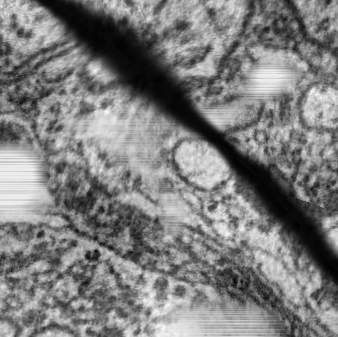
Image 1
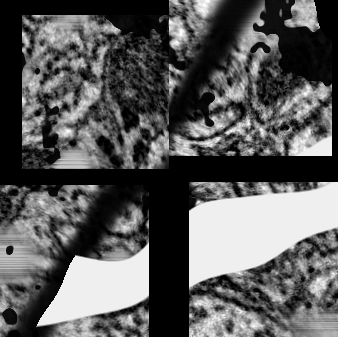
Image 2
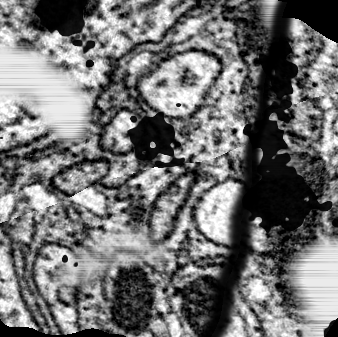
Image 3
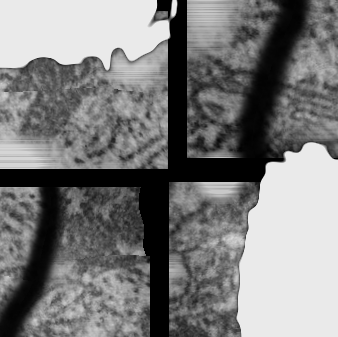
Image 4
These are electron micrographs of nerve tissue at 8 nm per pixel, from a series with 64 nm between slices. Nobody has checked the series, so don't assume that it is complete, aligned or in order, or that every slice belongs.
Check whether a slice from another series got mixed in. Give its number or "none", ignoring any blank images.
none

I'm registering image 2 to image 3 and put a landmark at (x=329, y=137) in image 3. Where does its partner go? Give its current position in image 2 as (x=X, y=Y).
(x=83, y=96)

